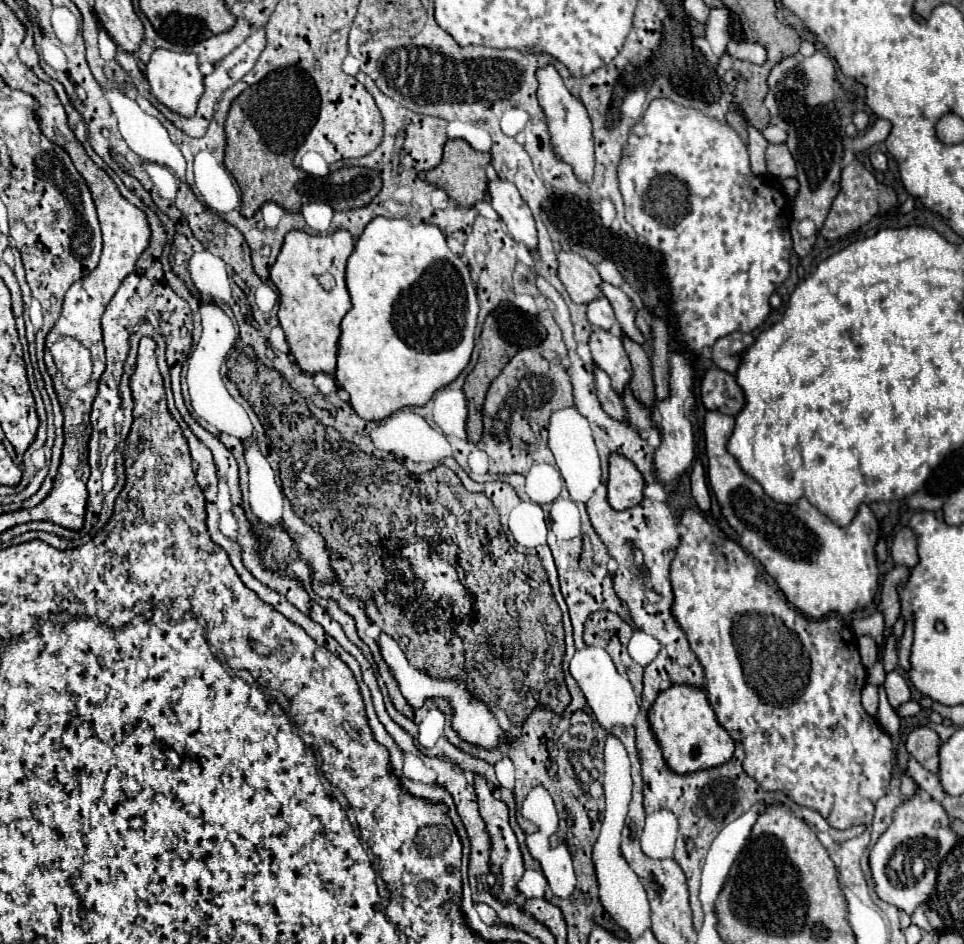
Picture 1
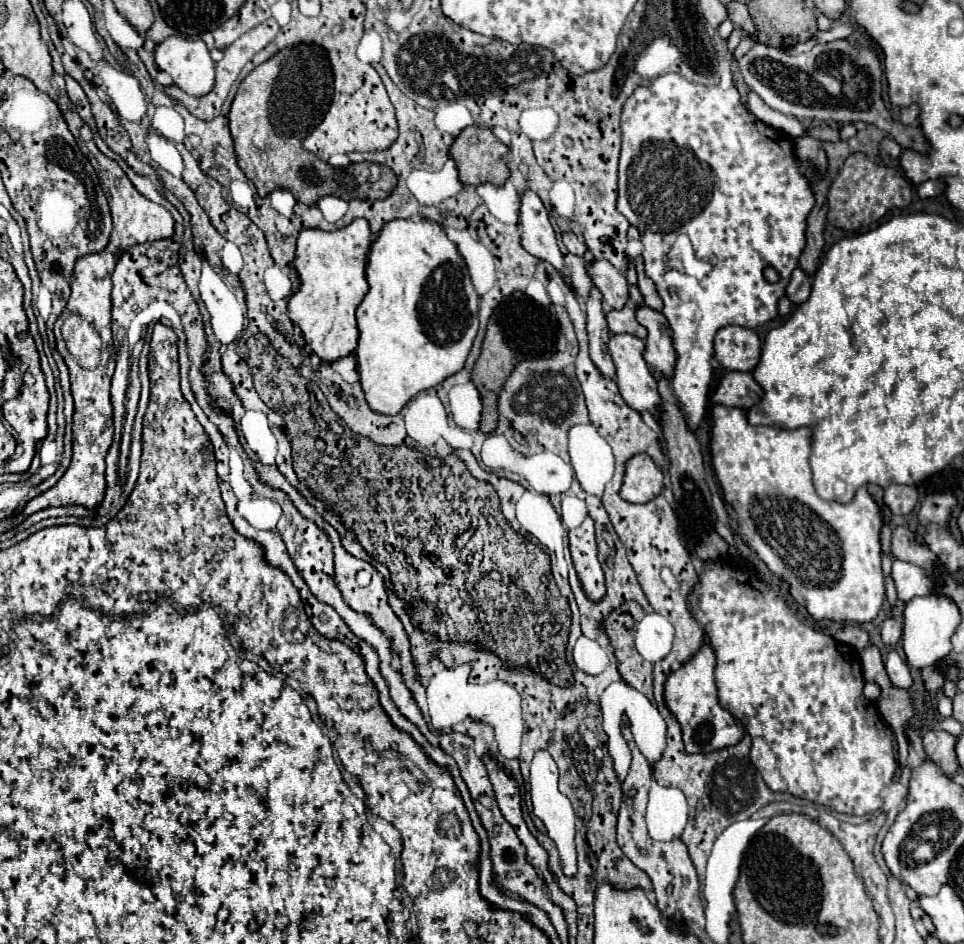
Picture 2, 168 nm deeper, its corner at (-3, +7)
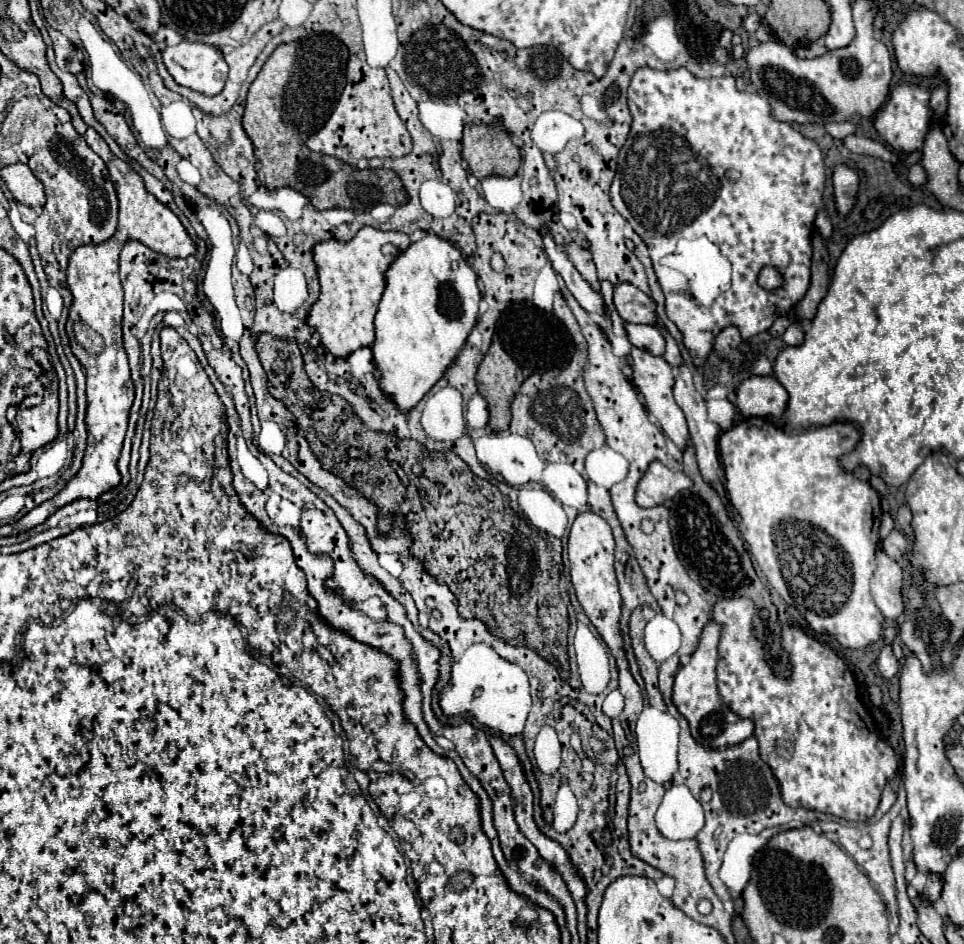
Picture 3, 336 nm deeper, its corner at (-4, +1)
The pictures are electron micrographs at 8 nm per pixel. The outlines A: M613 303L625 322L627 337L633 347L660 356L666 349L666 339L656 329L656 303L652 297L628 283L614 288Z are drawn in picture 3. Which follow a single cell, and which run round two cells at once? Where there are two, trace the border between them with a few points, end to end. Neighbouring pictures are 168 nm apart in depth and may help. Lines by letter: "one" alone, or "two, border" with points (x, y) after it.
A: two, border (625, 323), (634, 322), (655, 326)

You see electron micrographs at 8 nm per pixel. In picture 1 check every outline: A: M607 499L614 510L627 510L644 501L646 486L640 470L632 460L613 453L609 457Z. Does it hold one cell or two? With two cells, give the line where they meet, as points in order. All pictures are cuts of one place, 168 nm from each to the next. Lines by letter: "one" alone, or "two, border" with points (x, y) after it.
A: one

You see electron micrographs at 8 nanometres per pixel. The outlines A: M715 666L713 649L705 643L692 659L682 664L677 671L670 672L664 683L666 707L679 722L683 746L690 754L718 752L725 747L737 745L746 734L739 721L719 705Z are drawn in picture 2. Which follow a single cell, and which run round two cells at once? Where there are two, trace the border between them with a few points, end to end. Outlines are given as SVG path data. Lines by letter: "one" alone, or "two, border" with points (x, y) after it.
A: one

